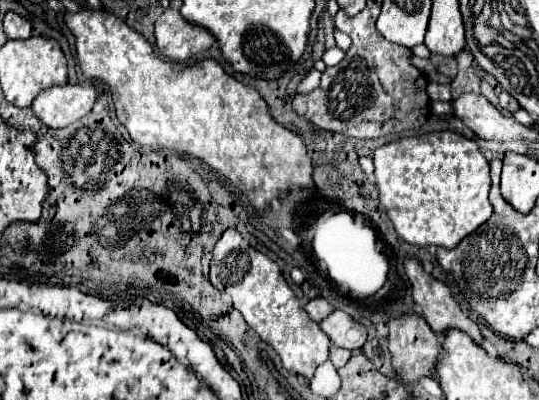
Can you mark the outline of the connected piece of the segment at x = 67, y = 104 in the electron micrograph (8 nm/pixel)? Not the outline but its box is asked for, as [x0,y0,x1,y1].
[31,84,97,128]

